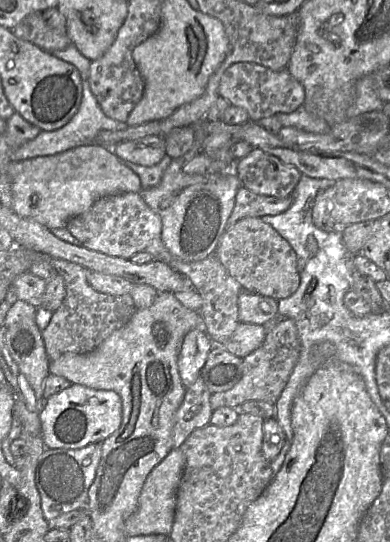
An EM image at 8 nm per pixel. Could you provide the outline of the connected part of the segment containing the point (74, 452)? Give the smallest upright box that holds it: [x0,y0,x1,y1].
[35,443,102,521]

